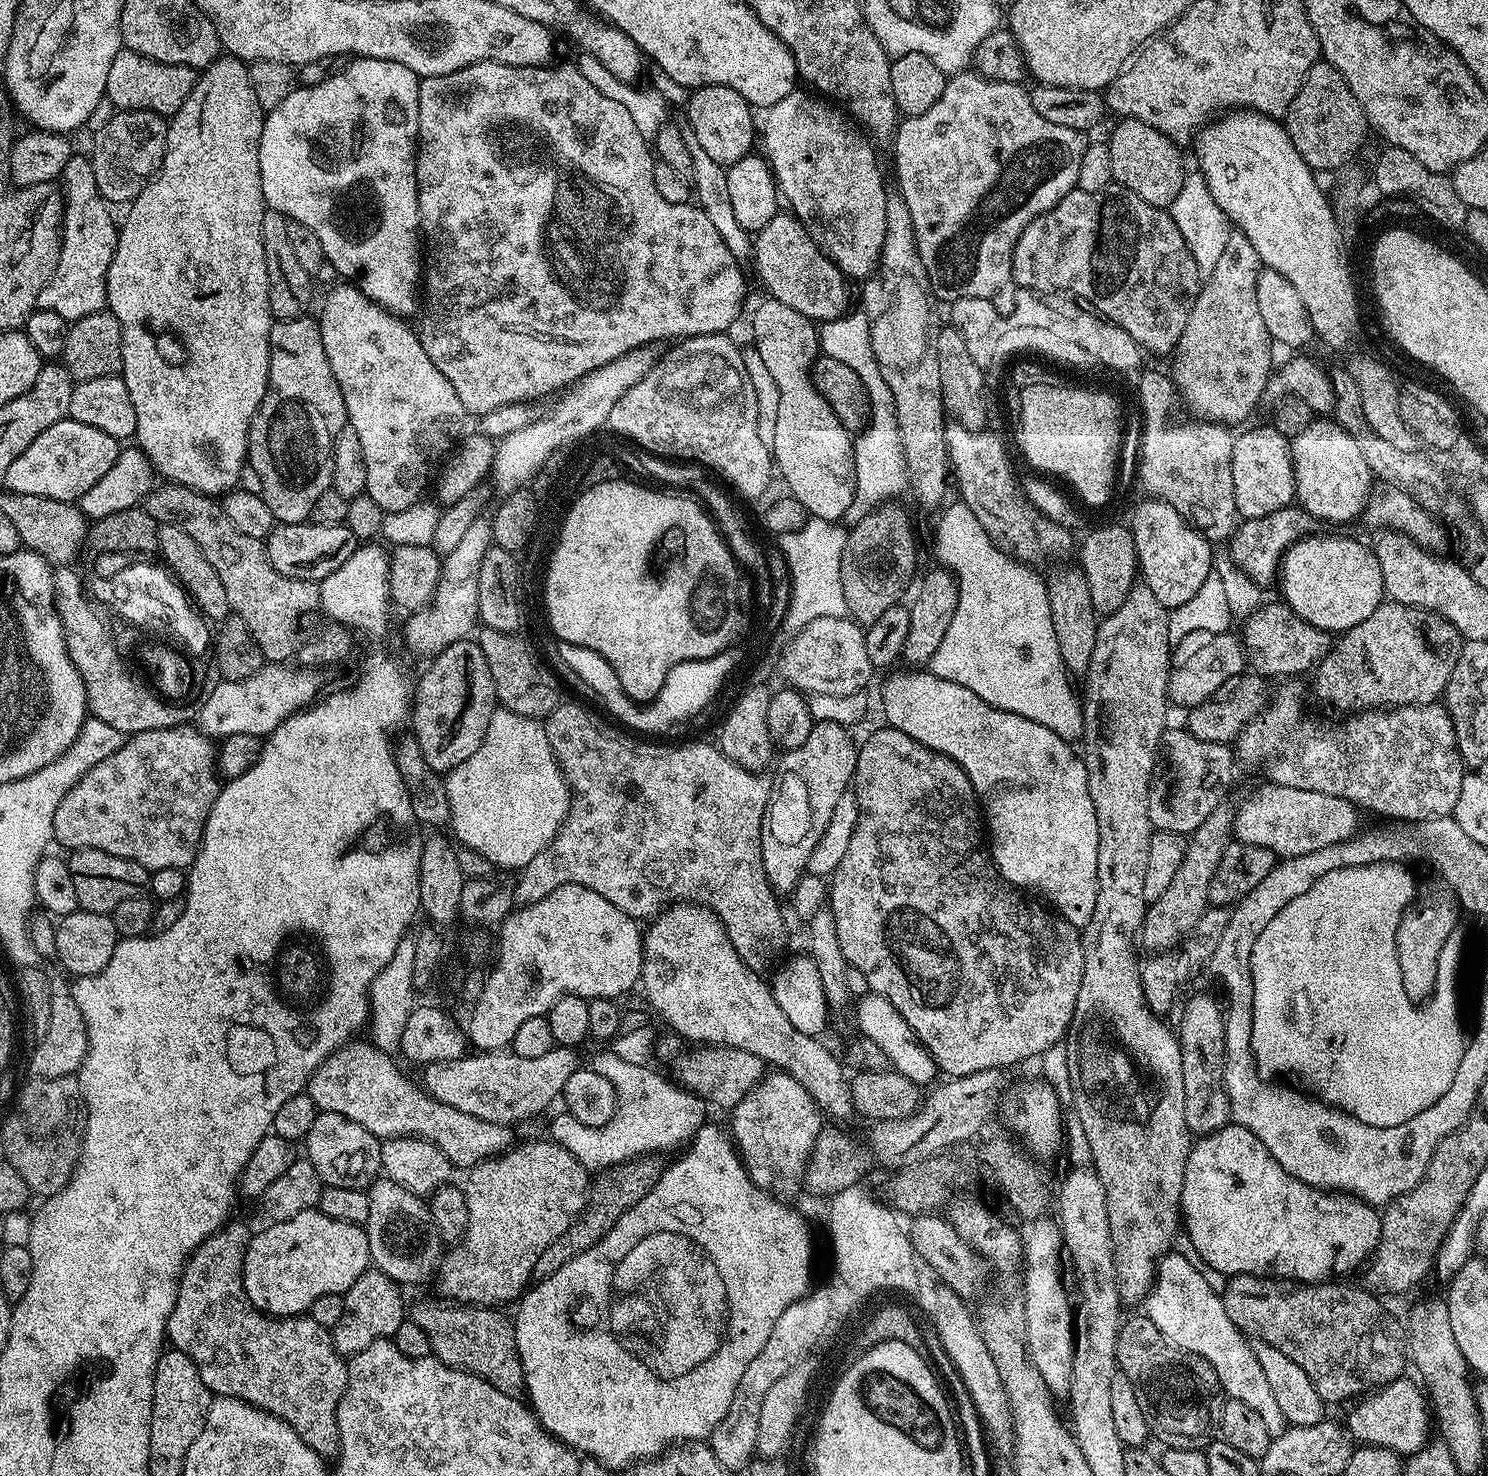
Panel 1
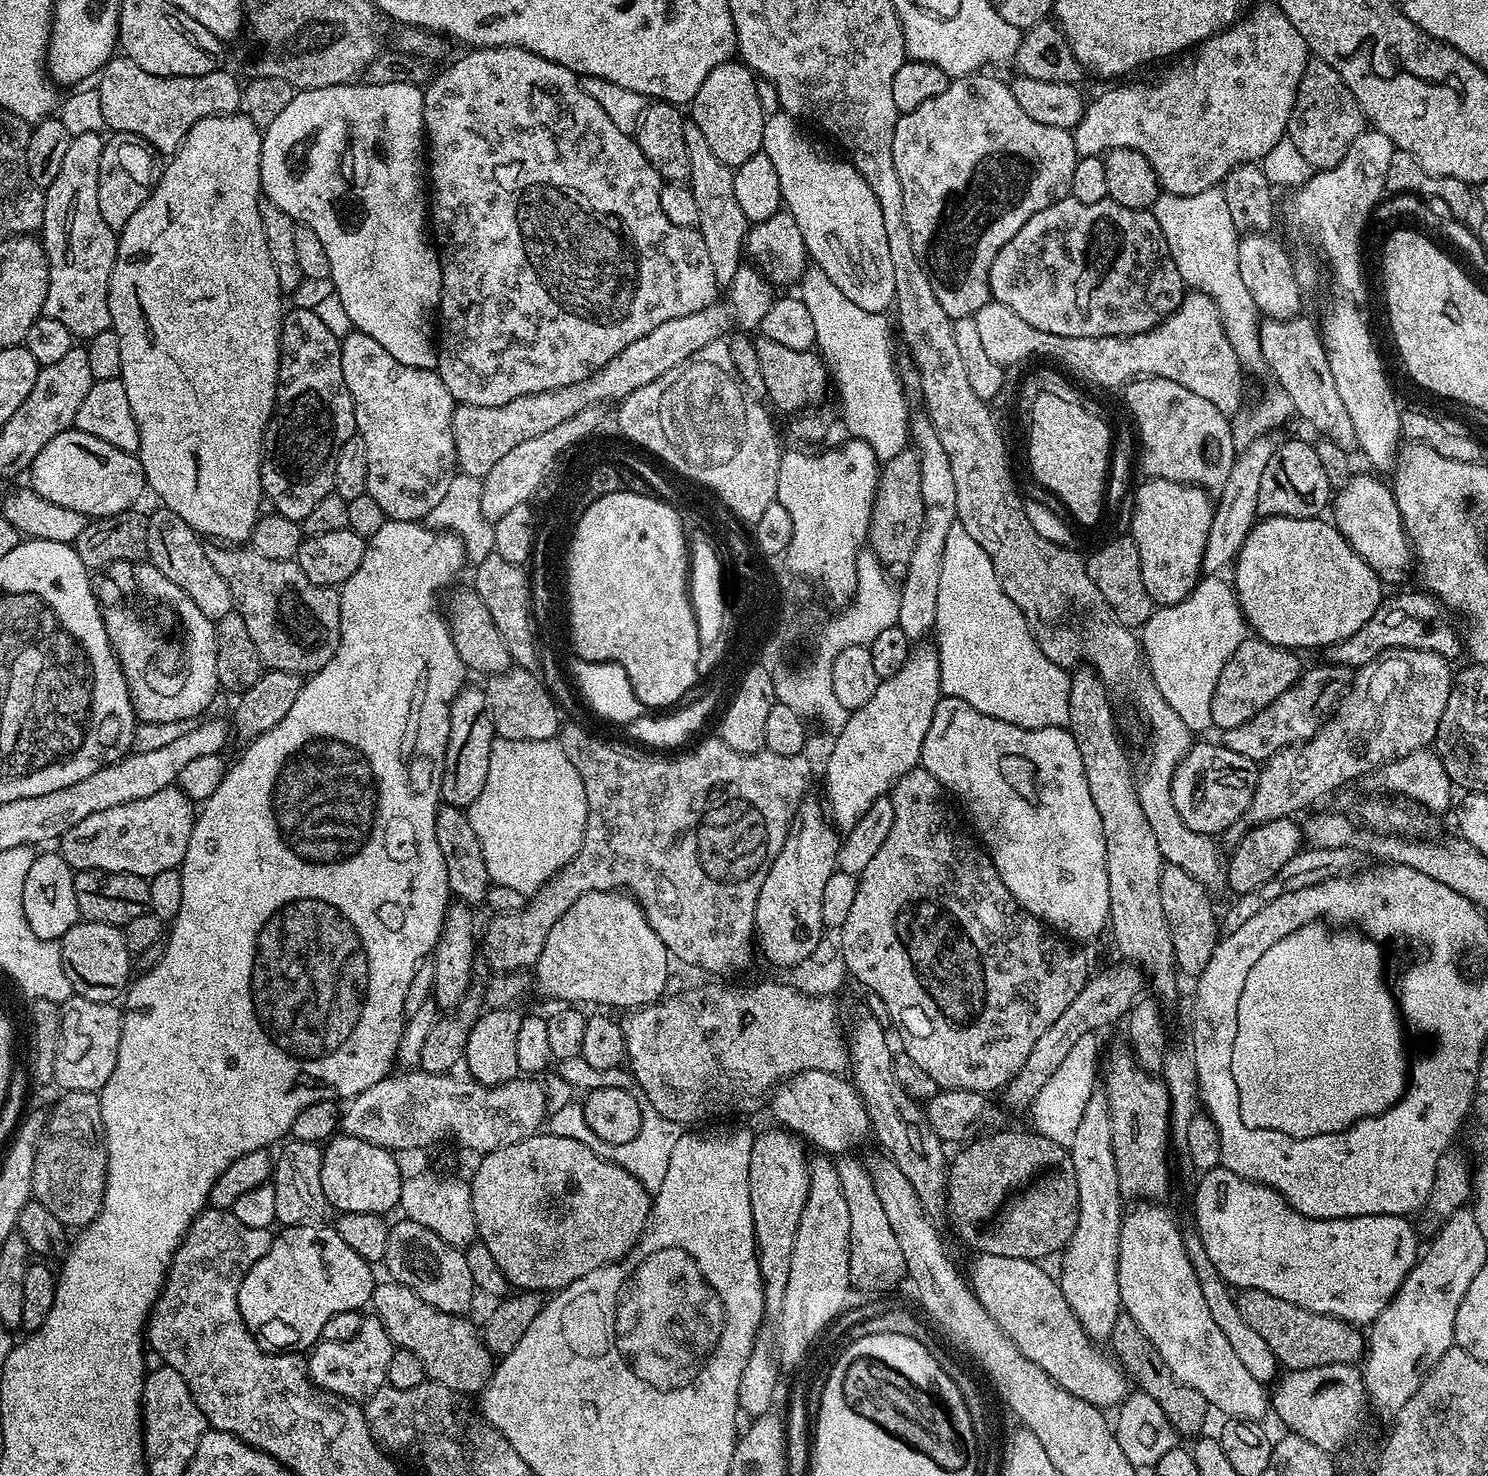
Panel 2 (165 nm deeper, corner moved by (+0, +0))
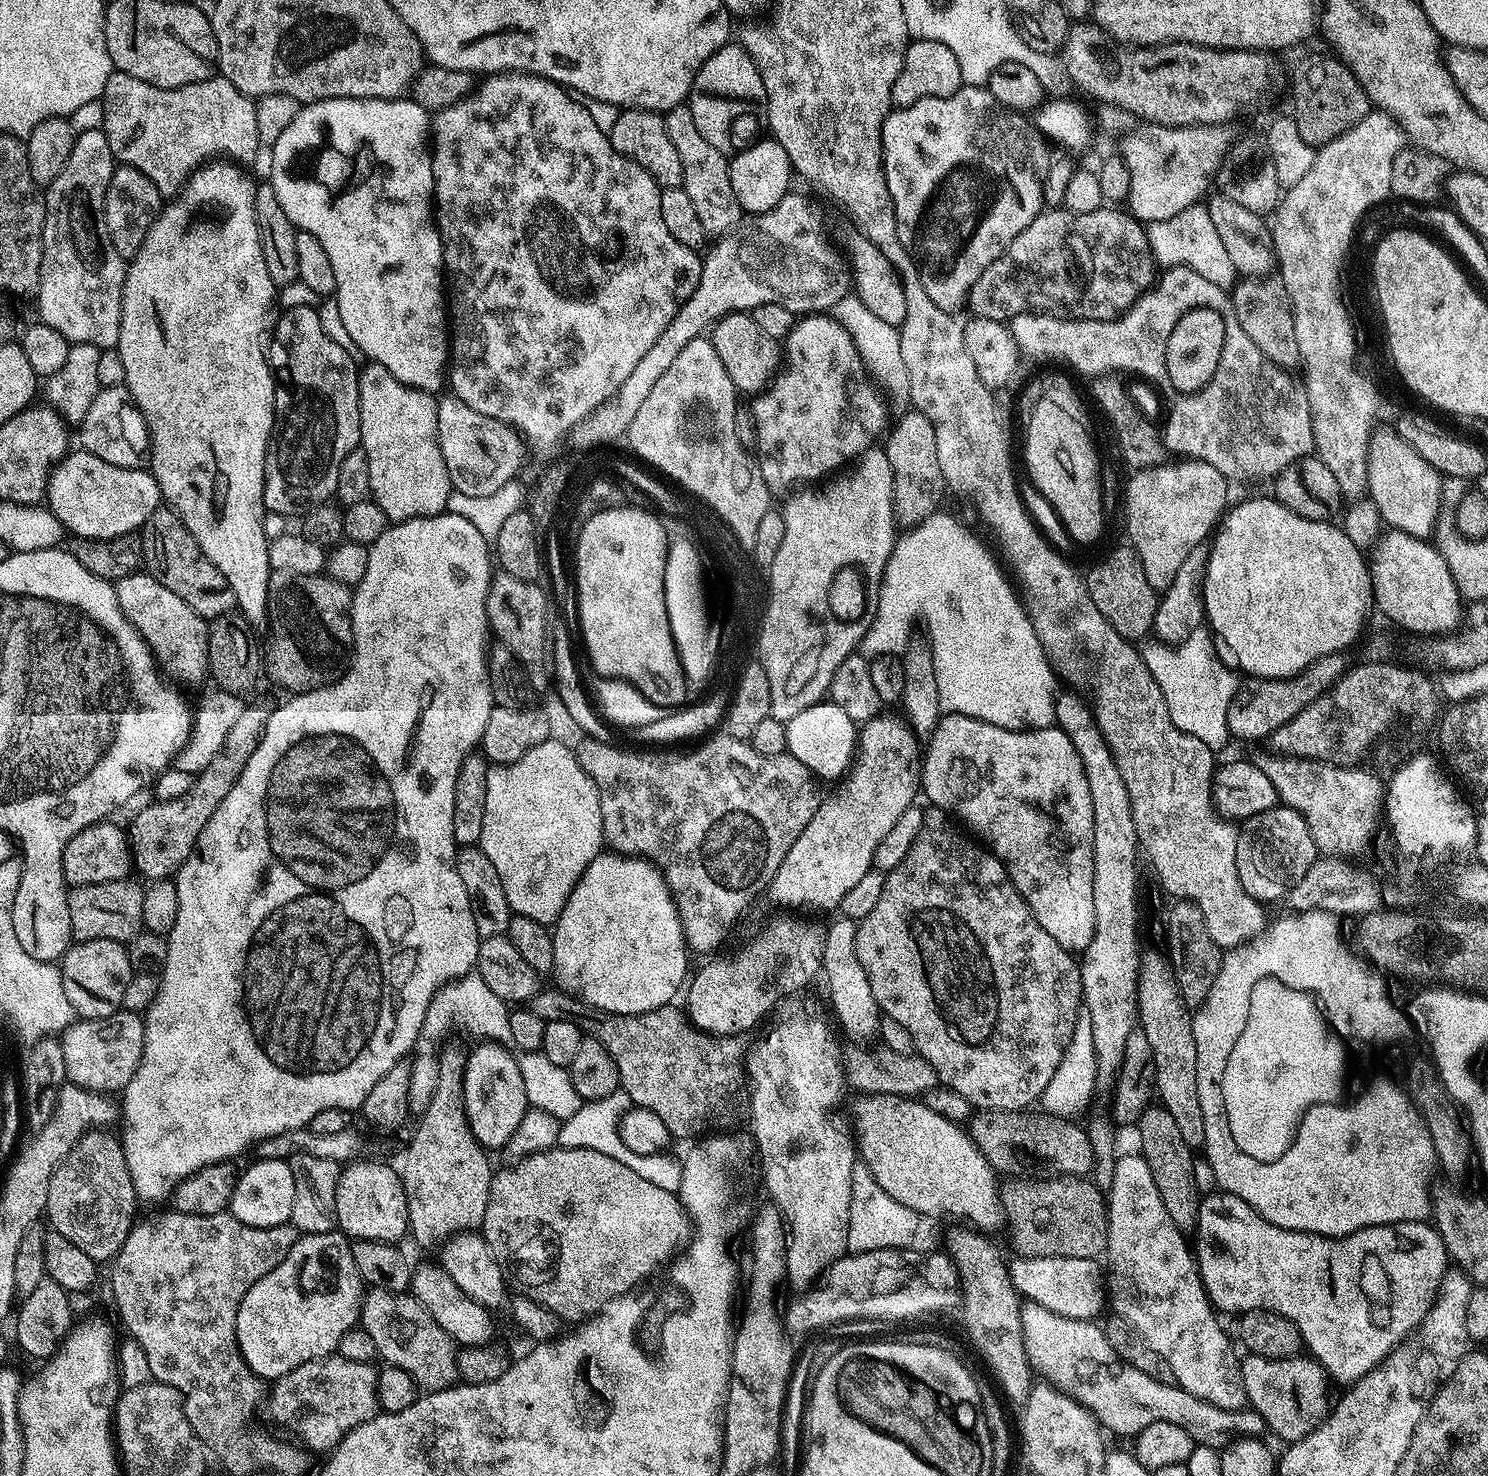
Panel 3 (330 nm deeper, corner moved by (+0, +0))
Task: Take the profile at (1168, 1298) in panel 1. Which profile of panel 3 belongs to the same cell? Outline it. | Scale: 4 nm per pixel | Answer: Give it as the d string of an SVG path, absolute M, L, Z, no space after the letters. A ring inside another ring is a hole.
M1139 1154L1124 1156L1112 1168L1112 1185L1106 1188L1108 1206L1108 1251L1106 1253L1106 1291L1110 1297L1110 1308L1115 1315L1122 1317L1174 1370L1174 1381L1190 1394L1222 1406L1226 1410L1238 1410L1248 1404L1248 1395L1242 1382L1240 1360L1219 1324L1217 1313L1208 1301L1200 1271L1196 1265L1193 1249L1186 1241L1185 1233L1174 1226L1174 1218L1166 1214L1158 1186L1146 1166L1144 1157Z

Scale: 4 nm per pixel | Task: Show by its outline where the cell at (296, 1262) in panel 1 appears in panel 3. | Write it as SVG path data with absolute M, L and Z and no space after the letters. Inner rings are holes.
M343 1232L304 1234L292 1244L291 1251L270 1272L243 1289L244 1297L238 1304L236 1315L236 1345L240 1348L246 1366L261 1381L271 1382L290 1374L298 1366L311 1360L322 1360L339 1349L342 1334L357 1327L360 1319L362 1281L358 1266L354 1266L354 1254L349 1237Z

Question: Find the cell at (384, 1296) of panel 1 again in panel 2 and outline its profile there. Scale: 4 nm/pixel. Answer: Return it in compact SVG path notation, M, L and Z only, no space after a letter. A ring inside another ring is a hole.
M375 1314L365 1315L362 1330L350 1338L350 1342L326 1342L320 1340L307 1357L308 1374L317 1388L353 1402L367 1401L378 1389L385 1387L386 1366L390 1366L390 1354L394 1345L386 1326Z

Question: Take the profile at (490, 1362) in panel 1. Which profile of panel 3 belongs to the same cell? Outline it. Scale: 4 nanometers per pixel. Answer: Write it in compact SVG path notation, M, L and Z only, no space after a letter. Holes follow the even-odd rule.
M368 1288L360 1301L359 1327L370 1334L374 1341L376 1355L385 1365L393 1364L414 1378L417 1389L424 1392L437 1392L443 1388L453 1387L457 1383L456 1353L457 1345L430 1318L430 1314L411 1294L401 1294Z

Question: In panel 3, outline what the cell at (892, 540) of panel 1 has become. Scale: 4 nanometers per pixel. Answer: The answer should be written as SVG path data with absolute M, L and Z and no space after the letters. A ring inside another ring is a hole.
M908 410L900 421L891 425L887 433L888 445L882 451L890 458L890 466L894 470L894 494L892 503L896 507L896 516L901 525L923 525L930 514L941 511L946 493L942 466L938 464L938 438L934 422L924 412Z

